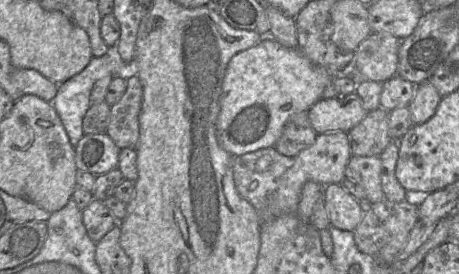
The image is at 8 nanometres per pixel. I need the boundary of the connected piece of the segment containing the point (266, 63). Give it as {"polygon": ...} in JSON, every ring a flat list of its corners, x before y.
{"polygon":[[270,36,263,37,256,45,234,55,228,63,216,122,220,146,233,156,274,147,288,120,297,113,308,111,321,99,333,78,328,70,313,64,298,48,287,48]]}

